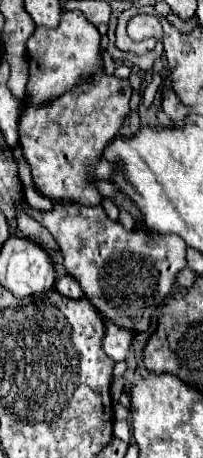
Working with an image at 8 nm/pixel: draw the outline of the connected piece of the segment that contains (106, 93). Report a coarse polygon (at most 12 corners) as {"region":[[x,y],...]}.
{"region":[[104,68],[24,106],[20,148],[40,194],[100,204],[90,166],[130,112]]}

